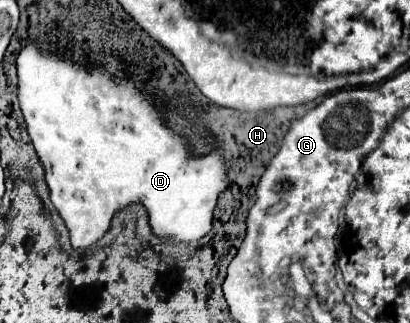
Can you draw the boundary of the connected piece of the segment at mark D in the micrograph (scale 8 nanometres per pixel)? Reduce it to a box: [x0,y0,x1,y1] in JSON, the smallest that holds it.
[17,45,229,249]

